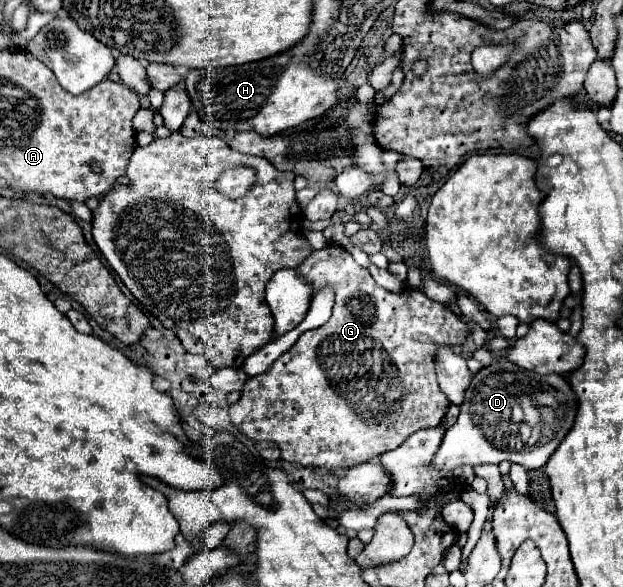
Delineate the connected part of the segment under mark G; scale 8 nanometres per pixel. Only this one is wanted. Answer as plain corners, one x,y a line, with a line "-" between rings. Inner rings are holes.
327,245
325,249
319,249
319,251
313,251
307,259
303,259
303,263
299,267
295,267
295,273
307,281
311,287
313,287
313,293
317,293
319,289
323,287
331,287
335,291
335,305
333,305
333,315
331,319
321,325
319,329
313,329
313,331
307,331
307,333
301,333
301,337
297,339
297,343
287,351
283,353
265,373
261,375
255,375
255,377
249,377
243,391
241,391
241,399
229,407
229,419
231,423
241,431
245,433
247,437
251,437
253,441
271,441
275,443
279,449
281,449
281,459
285,461
291,461
291,463
299,463
303,467
307,465
315,465
315,467
323,467
323,469
335,469
335,467
353,467
353,465
359,465
359,463
365,463
377,455
381,455
383,451
389,451
389,449
395,449
399,447
411,433
415,433
417,429
423,429
423,427
435,427
441,423
443,415
447,413
447,407
449,407
449,399
441,393
439,385
437,385
437,377
435,377
435,369
433,369
433,357
435,357
435,345
439,343
445,343
445,345
461,345
465,341
465,335
469,333
469,325
463,317
455,315
449,307
429,299
425,293
421,291
403,291
403,293
391,293
391,291
385,291
383,287
379,287
375,283
375,279
371,277
371,273
357,265
351,257
351,253
343,247
337,247
337,245

